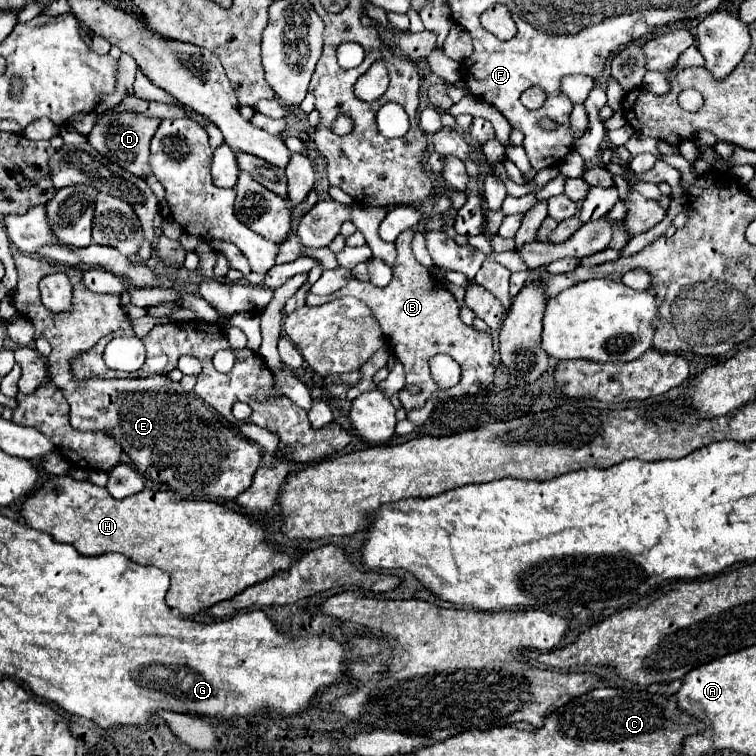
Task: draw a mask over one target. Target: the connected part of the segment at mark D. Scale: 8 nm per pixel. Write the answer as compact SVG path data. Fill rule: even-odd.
M104 111L92 133L88 135L88 143L98 149L98 153L104 153L110 161L116 161L116 165L128 169L130 173L136 173L138 177L144 177L150 173L148 169L148 155L150 155L150 139L154 137L156 129L160 125L160 119L154 117L144 117L134 111Z

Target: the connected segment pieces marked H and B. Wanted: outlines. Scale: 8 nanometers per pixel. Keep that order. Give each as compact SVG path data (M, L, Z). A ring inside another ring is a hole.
M40 471L40 479L38 479L38 481L40 481L40 483L38 483L36 489L32 491L32 495L22 503L22 509L20 509L22 517L26 519L26 523L28 523L32 529L46 531L46 533L50 533L56 541L74 545L82 555L100 555L100 553L116 551L116 553L126 555L128 559L132 559L132 561L138 563L138 565L154 565L154 567L166 571L166 573L170 575L170 593L166 593L166 605L168 605L170 609L178 609L182 615L194 615L194 613L198 613L198 611L202 611L202 609L210 609L212 605L216 605L216 603L220 603L220 601L226 601L226 599L232 599L234 595L242 593L246 587L256 585L256 583L262 583L262 581L270 579L272 575L276 575L276 573L280 573L280 571L286 571L286 569L292 565L292 559L290 559L288 555L284 555L284 553L280 553L280 551L274 551L268 543L264 543L264 529L262 529L256 521L252 521L252 519L246 517L246 515L234 513L234 511L230 511L230 509L226 509L224 505L214 503L214 501L186 501L186 499L178 499L178 497L174 497L174 495L168 495L168 491L150 491L150 489L144 489L144 491L132 495L132 497L126 497L124 501L116 501L114 497L110 497L110 493L108 493L104 487L94 485L94 483L90 483L88 479L76 481L76 479L70 477L70 475L62 475L62 477L52 475L52 477L48 477L48 479L44 481L44 473Z
M408 229L396 239L398 257L394 263L394 277L392 277L390 285L374 287L368 281L350 279L338 293L334 293L334 297L354 295L362 301L368 301L368 305L374 311L374 317L378 319L380 329L388 341L390 351L394 351L396 359L400 359L400 363L404 365L406 383L420 385L420 389L422 389L420 395L410 395L406 389L402 389L398 393L406 411L424 407L424 403L432 397L448 399L448 397L460 397L460 395L474 395L474 393L486 389L494 379L494 363L492 363L494 347L492 347L490 333L476 331L474 327L462 323L462 319L458 317L458 303L456 303L454 295L446 287L442 287L444 283L434 279L430 269L422 267L416 261L414 253L412 253L412 245L410 245L412 235L414 233ZM438 353L450 355L462 367L460 383L448 391L440 391L438 385L430 377L428 361L430 361L430 357L434 357Z

